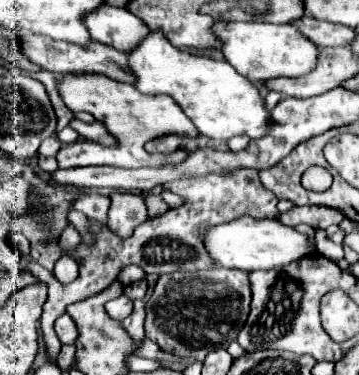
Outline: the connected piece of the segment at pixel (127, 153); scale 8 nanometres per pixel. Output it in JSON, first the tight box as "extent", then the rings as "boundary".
{"extent":[57,73,197,169],"boundary":[[[67,73],[57,79],[57,91],[63,99],[63,103],[71,111],[87,111],[95,119],[103,121],[109,133],[119,141],[117,149],[99,145],[90,140],[77,141],[72,145],[67,145],[59,149],[57,161],[61,169],[67,167],[83,167],[83,165],[110,165],[127,169],[141,167],[163,167],[171,163],[181,163],[185,161],[185,155],[189,151],[185,147],[179,147],[177,151],[165,155],[165,157],[151,157],[144,149],[143,145],[159,135],[167,133],[177,133],[177,135],[187,135],[195,137],[197,131],[193,129],[193,123],[185,113],[181,113],[179,105],[165,95],[143,95],[139,93],[133,85],[113,81],[101,73]]]}

